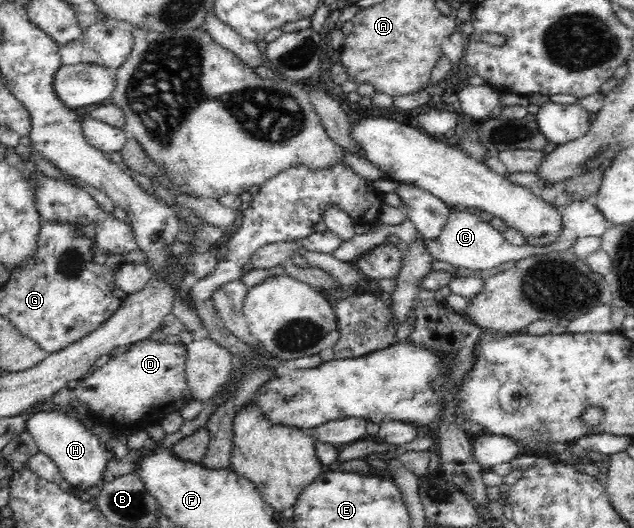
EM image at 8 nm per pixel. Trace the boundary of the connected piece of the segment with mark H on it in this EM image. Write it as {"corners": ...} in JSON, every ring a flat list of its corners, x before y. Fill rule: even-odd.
{"corners":[[45,409,29,417,25,431,33,436,39,452,47,454,55,462,60,469,62,479,72,486,83,485,91,493,102,487,108,462,106,449,101,447,97,437,77,418,67,415,60,409,51,409,51,411]]}

